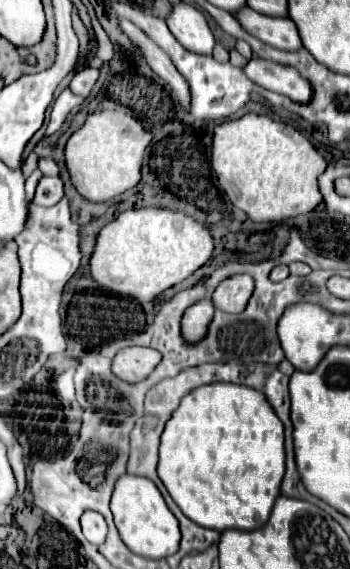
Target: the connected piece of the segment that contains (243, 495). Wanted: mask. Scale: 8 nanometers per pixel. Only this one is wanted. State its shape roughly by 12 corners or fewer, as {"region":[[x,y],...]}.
{"region":[[194,388],[158,476],[200,526],[256,530],[284,476],[264,394]]}

